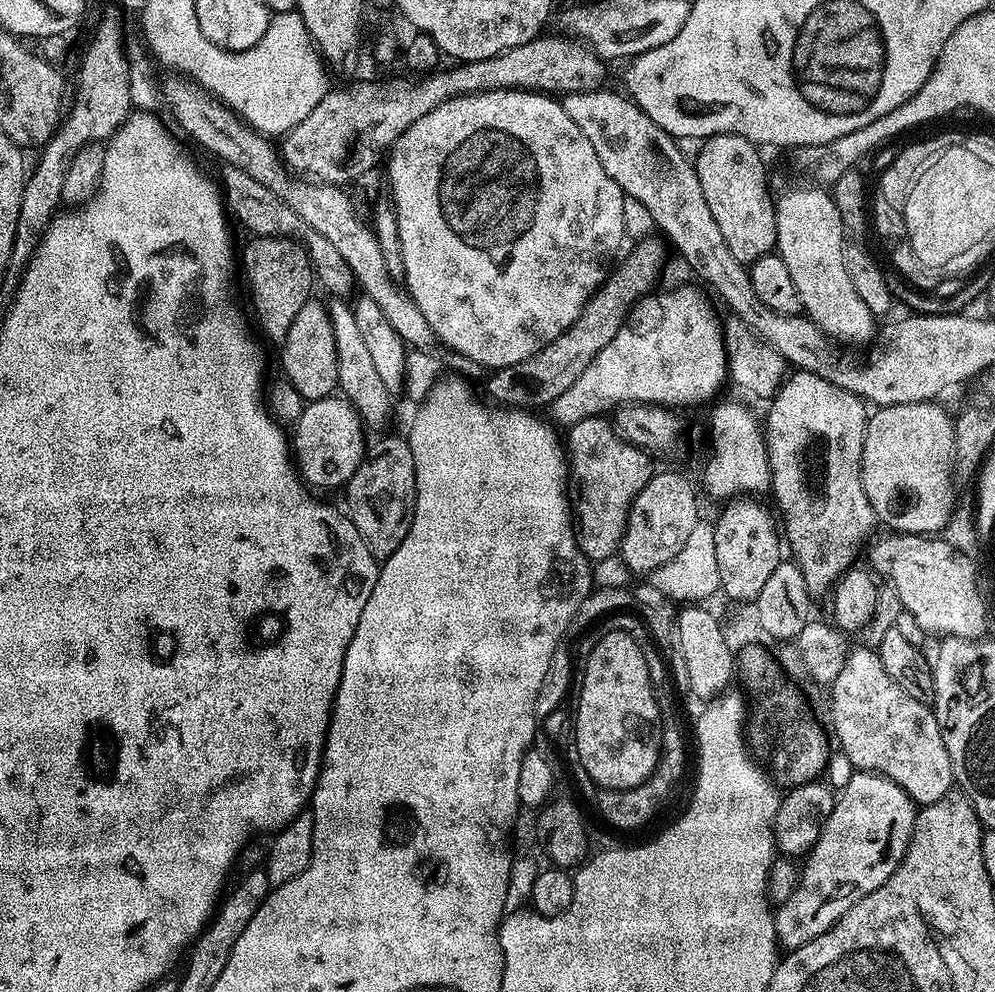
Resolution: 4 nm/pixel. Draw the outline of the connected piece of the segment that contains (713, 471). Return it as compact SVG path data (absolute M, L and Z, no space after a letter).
M724 400L712 412L712 453L708 456L708 461L704 464L704 488L719 502L727 501L729 498L739 497L741 494L760 494L756 492L767 493L772 483L772 471L768 465L768 446L764 438L764 429L761 421L756 421L756 416L744 404L739 404L736 400Z

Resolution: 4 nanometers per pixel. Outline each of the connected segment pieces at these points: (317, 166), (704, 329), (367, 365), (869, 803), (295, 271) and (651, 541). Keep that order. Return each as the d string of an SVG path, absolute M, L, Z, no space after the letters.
M541 34L520 48L503 52L494 58L456 62L451 65L453 68L448 68L445 72L430 71L417 79L420 80L417 84L407 84L404 80L392 80L389 84L380 85L372 80L364 80L353 88L340 88L337 92L336 89L329 90L322 98L322 102L318 102L318 106L314 106L314 110L310 110L310 114L306 114L306 118L302 118L302 122L298 122L298 126L291 128L283 137L283 163L297 177L321 184L348 186L351 180L366 175L380 158L382 160L403 132L414 122L418 122L418 118L422 118L422 114L430 114L430 110L442 106L442 102L447 100L453 100L459 96L473 96L475 92L493 92L503 88L539 90L545 94L597 91L603 85L600 83L604 80L605 61L601 60L587 44L575 38L569 38L563 34L548 35Z
M672 288L669 292L662 293L656 302L660 310L658 320L652 326L629 330L629 325L621 325L618 334L614 334L614 338L610 338L606 346L602 346L594 362L590 362L590 366L582 370L578 382L574 382L574 386L570 386L566 394L558 394L556 401L550 405L550 413L557 420L557 425L571 426L582 418L609 413L613 406L626 403L662 404L680 409L687 404L700 404L703 400L710 399L723 386L724 380L726 384L729 375L724 329L721 317L716 317L711 302L696 288Z
M333 299L328 306L331 328L335 342L335 362L337 363L338 388L350 404L360 413L367 427L382 425L390 414L392 393L386 390L379 373L374 367L365 341L359 332L351 307L341 299Z
M853 771L850 782L846 782L844 788L839 789L834 806L826 818L826 822L820 825L818 842L814 842L812 851L807 853L803 861L804 869L800 872L800 881L796 889L781 902L780 908L775 909L776 939L779 947L784 950L801 948L806 942L814 942L818 934L826 934L830 926L854 906L866 894L878 890L894 874L894 870L902 862L902 858L908 849L908 843L912 837L912 831L916 825L916 813L918 805L890 778L886 778L877 772Z
M258 236L244 248L242 272L248 279L248 292L252 295L252 308L260 328L275 342L283 342L290 322L298 315L298 310L313 295L314 273L312 259L308 257L304 245L291 239L277 236Z
M653 471L652 477L646 482L646 486L642 486L628 511L626 530L618 553L621 562L632 574L655 572L657 568L670 562L670 558L674 558L674 554L678 554L682 546L686 546L686 538L690 538L690 530L694 530L697 522L696 496L692 493L687 478L676 472Z

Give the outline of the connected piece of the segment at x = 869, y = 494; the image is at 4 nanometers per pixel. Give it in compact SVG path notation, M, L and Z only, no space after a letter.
M935 399L910 402L904 405L877 407L868 417L862 446L862 486L877 521L885 524L885 529L893 533L911 532L913 534L936 534L939 528L948 524L952 516L952 503L956 500L954 469L956 451L954 440L956 425L953 413L948 413Z

